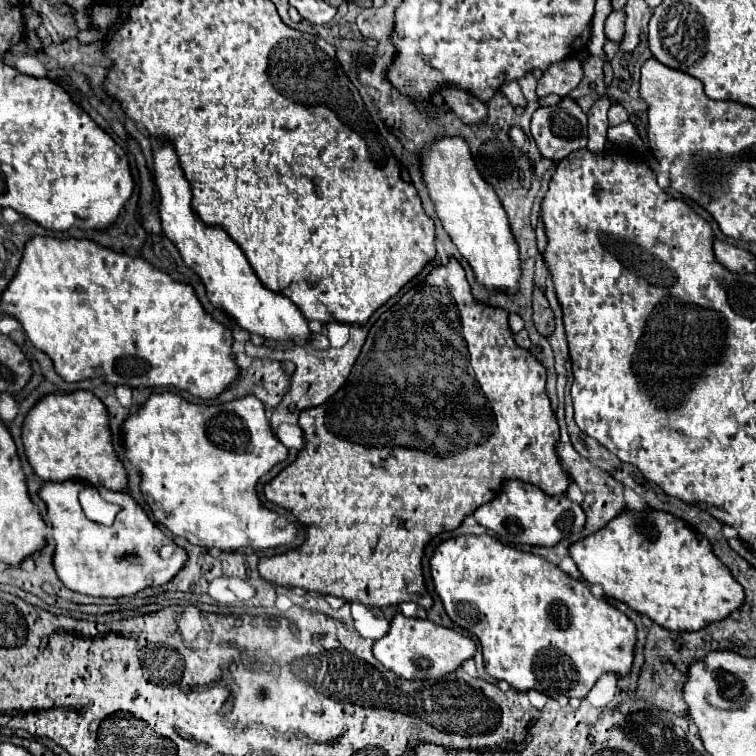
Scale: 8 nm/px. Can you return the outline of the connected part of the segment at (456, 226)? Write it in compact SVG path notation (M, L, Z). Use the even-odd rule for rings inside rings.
M446 137L424 149L422 171L444 229L472 265L476 279L490 289L506 289L508 293L514 293L520 277L518 245L494 189L480 177L464 139Z

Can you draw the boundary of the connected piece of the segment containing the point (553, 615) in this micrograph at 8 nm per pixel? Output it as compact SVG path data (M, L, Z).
M460 535L460 537L452 537L452 539L442 541L434 549L434 553L430 557L430 575L432 575L432 581L434 581L434 589L440 595L442 605L444 605L448 617L458 627L468 629L470 633L474 633L478 637L478 641L482 645L482 651L484 651L484 665L486 665L488 675L494 677L494 679L508 681L518 691L536 689L536 691L546 693L548 697L556 699L556 701L572 699L572 697L582 699L592 689L592 685L600 679L600 675L604 675L608 671L614 671L614 673L620 673L620 675L628 675L630 673L632 653L634 653L634 643L636 643L636 627L634 627L634 623L622 611L618 611L614 605L610 605L606 599L594 597L590 593L588 585L584 585L578 579L572 579L558 565L554 565L554 563L550 563L550 561L546 561L546 559L534 555L534 553L522 553L522 551L518 551L514 547L502 545L498 539L494 539L490 535Z

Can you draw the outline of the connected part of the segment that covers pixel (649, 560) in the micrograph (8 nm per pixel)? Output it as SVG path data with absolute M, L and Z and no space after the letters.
M652 507L648 511L622 511L622 515L606 523L602 531L572 543L568 551L584 581L602 585L608 597L624 601L636 613L648 615L654 623L670 631L698 631L712 621L728 617L744 599L742 585L736 583L730 569L712 553L710 541L704 535L690 525L686 527L682 519Z

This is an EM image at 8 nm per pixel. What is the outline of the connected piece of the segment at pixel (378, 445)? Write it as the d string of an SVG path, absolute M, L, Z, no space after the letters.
M450 257L450 261L442 267L436 265L420 285L404 291L398 301L384 311L378 321L370 327L362 353L352 369L346 385L324 405L302 411L298 425L304 431L306 445L298 451L298 457L292 465L282 469L270 483L264 485L264 495L278 507L290 511L304 527L306 539L298 549L286 551L282 555L262 557L258 561L258 573L262 579L284 585L284 587L300 587L318 595L334 595L342 597L350 603L362 603L366 607L386 607L398 605L404 601L414 601L424 609L432 607L432 597L426 591L424 575L422 575L422 549L424 545L442 531L456 529L466 515L478 509L482 503L488 503L496 493L502 481L518 479L530 485L540 487L546 495L562 495L568 489L568 473L560 465L554 445L558 443L558 421L550 407L550 399L546 395L546 367L526 349L514 343L514 335L508 327L508 311L492 305L484 305L474 299L470 285L466 281L466 271L458 259Z

